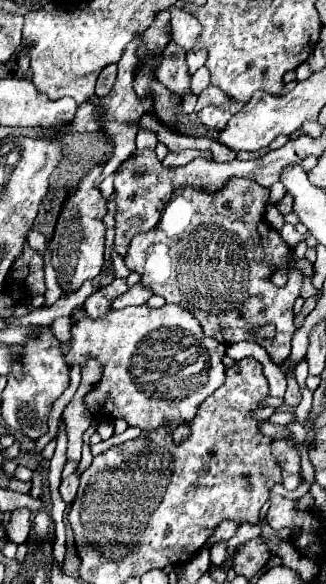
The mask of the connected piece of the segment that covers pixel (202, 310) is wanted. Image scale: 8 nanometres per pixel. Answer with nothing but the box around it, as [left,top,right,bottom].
[123,178,303,362]

